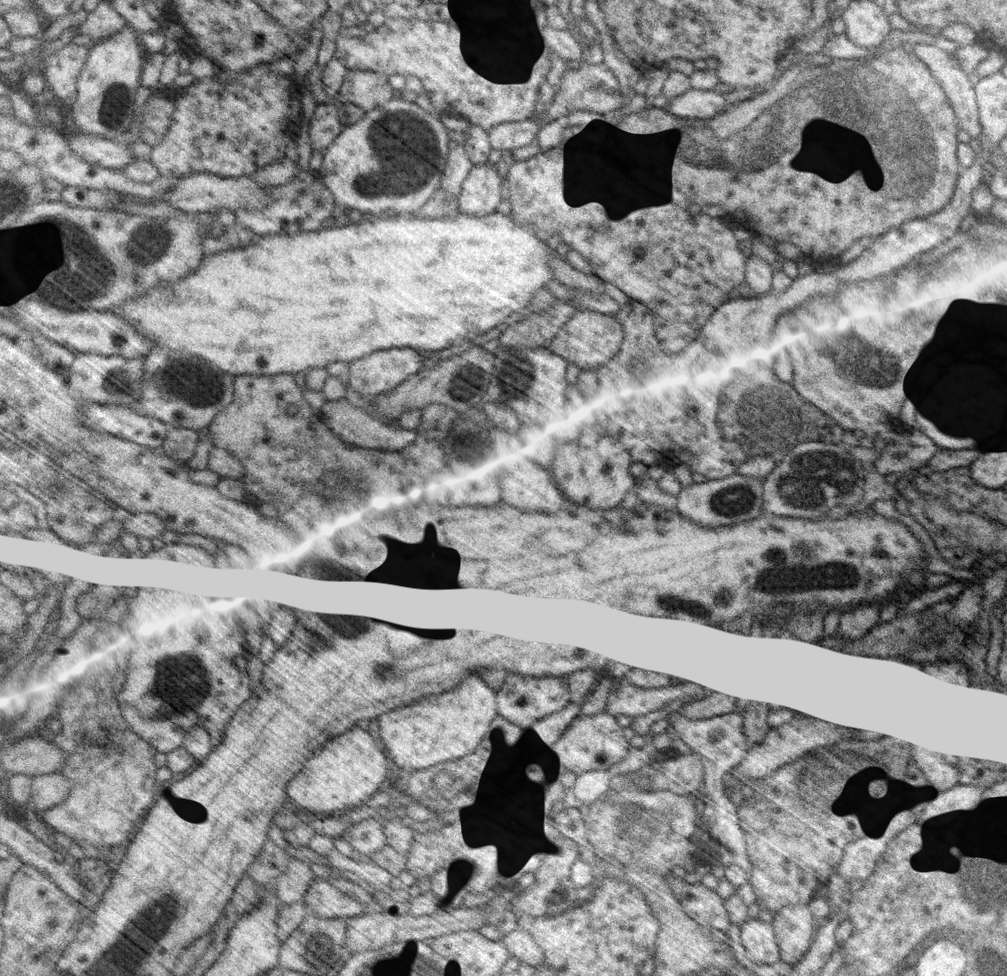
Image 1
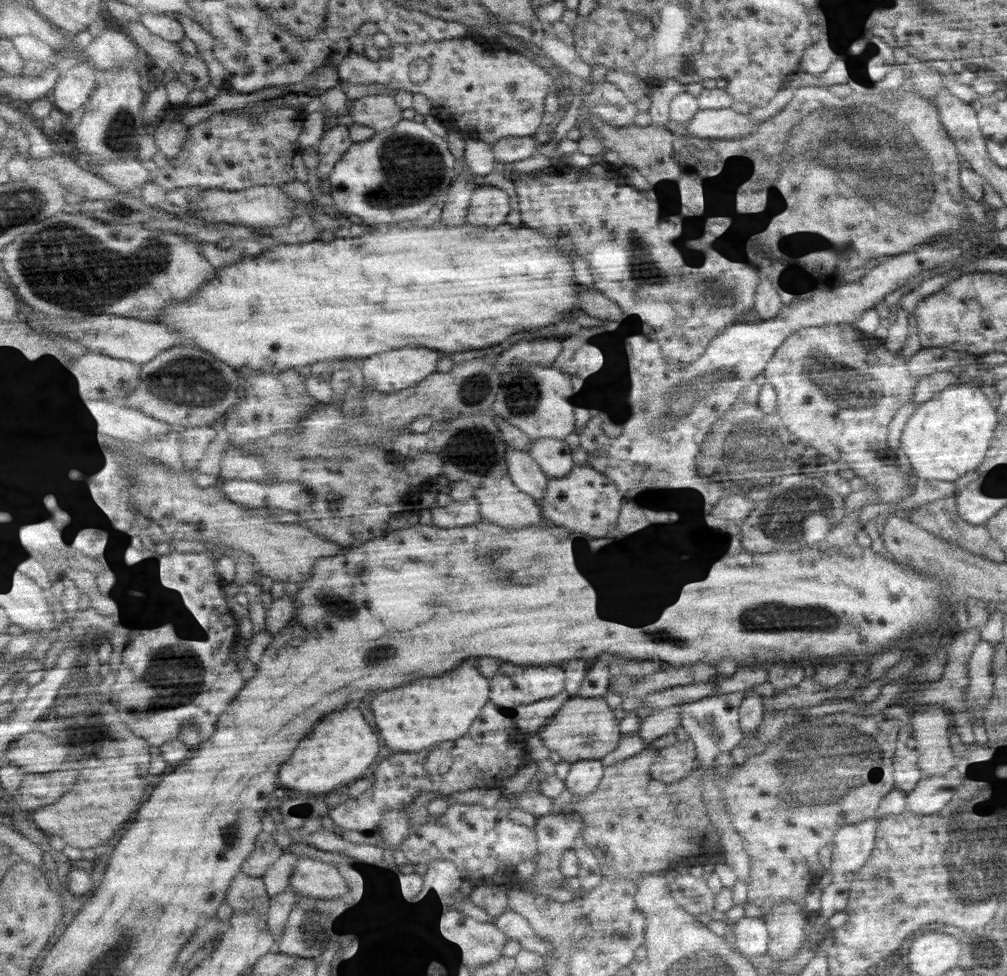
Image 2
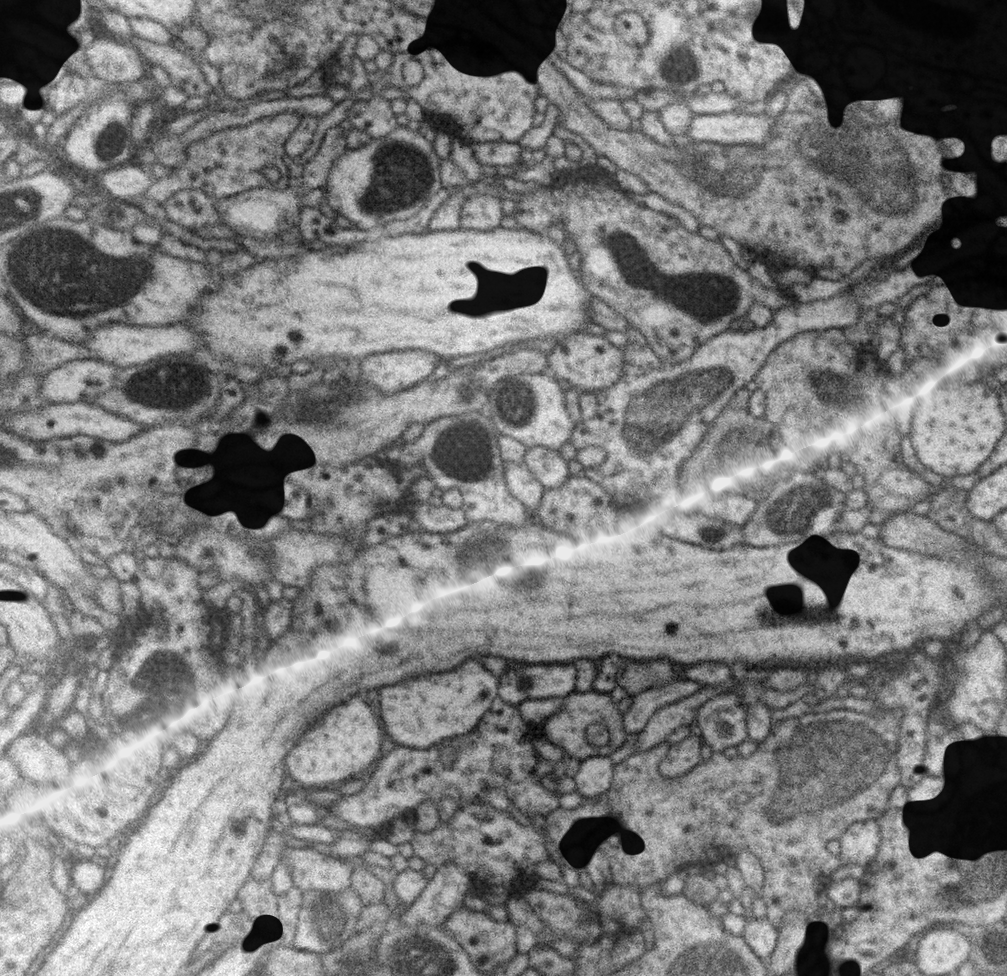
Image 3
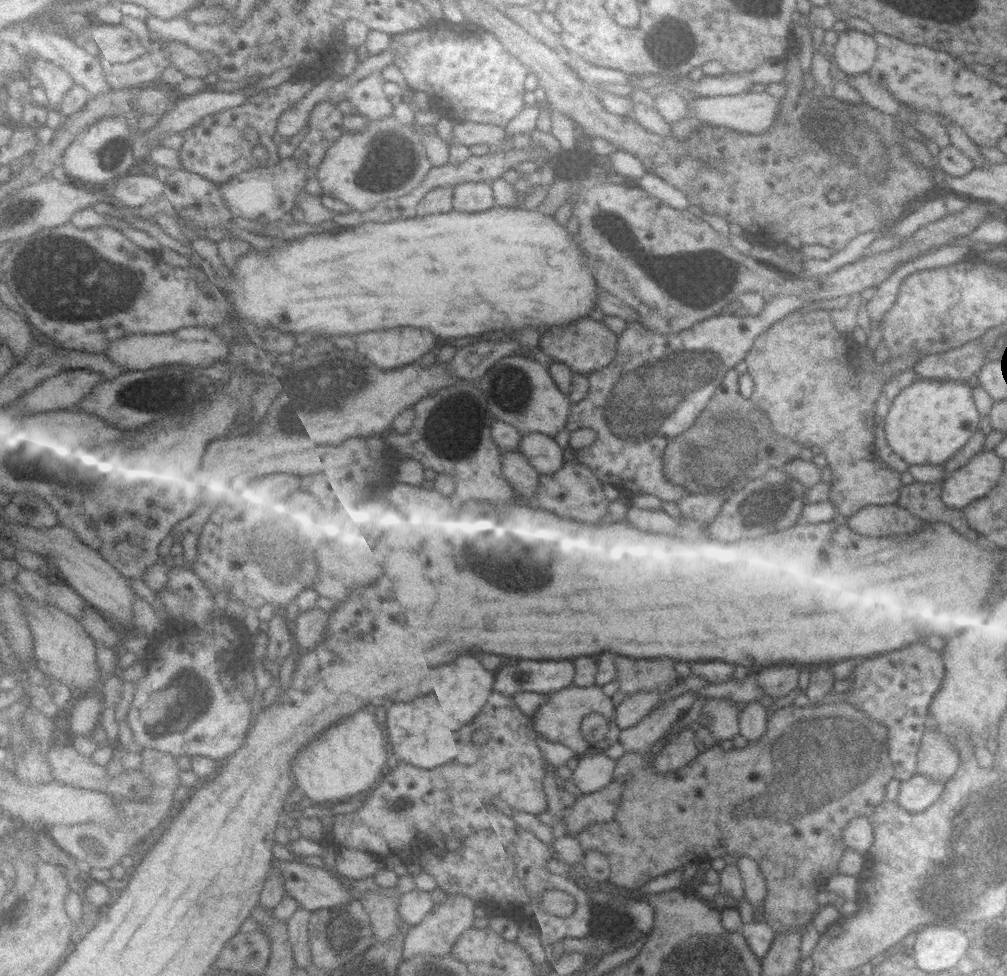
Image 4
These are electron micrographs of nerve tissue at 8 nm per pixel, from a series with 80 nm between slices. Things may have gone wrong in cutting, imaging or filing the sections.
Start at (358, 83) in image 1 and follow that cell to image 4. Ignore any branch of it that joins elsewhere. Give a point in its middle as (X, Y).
(368, 96)

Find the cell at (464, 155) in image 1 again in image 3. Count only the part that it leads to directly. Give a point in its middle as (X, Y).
(448, 217)

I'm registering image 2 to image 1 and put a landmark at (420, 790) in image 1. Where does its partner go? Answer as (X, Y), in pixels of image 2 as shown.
(414, 771)

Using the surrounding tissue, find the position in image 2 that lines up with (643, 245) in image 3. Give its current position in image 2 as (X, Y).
(652, 241)

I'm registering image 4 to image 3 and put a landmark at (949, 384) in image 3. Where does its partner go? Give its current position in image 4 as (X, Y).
(925, 379)

